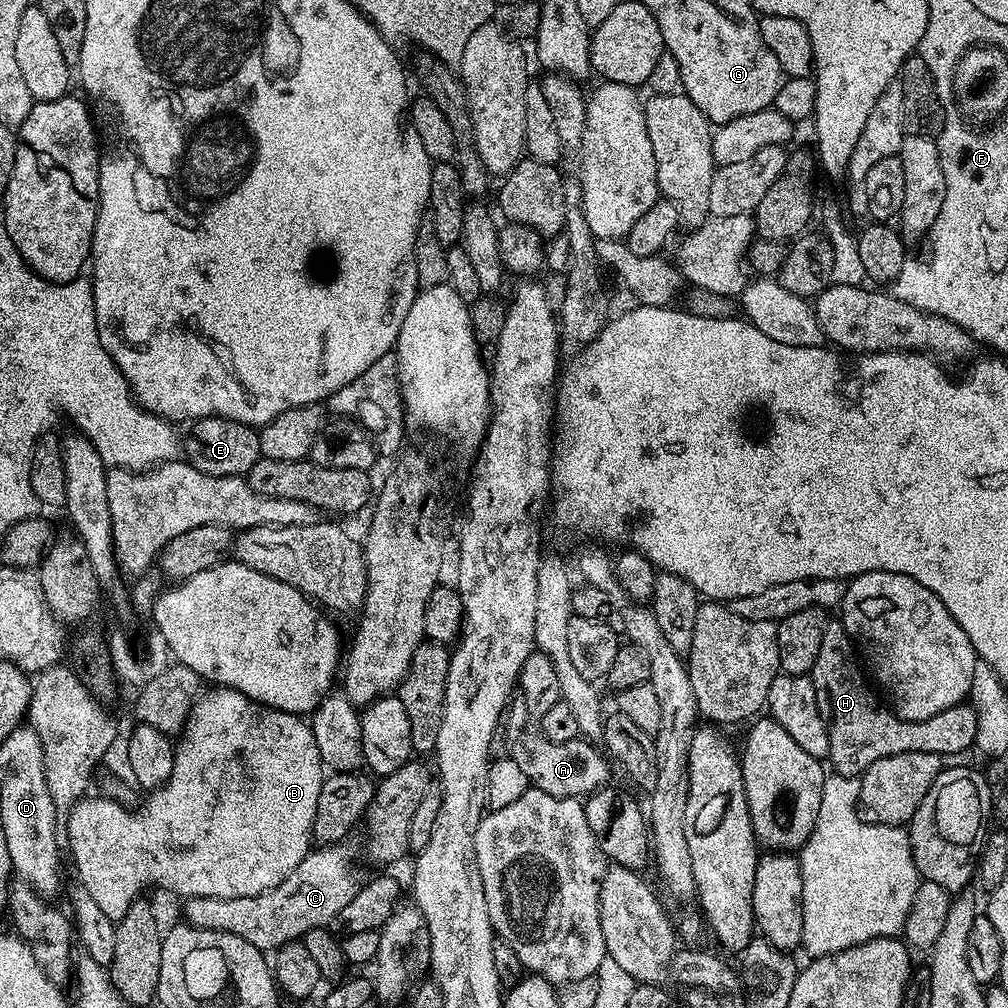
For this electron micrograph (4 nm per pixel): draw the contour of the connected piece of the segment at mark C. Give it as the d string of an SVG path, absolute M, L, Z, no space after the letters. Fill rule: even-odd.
M352 842L317 847L309 851L290 878L257 896L185 899L183 919L195 928L234 934L261 950L281 948L283 944L299 941L310 930L331 925L342 906L358 894L362 879L355 860L356 848Z

